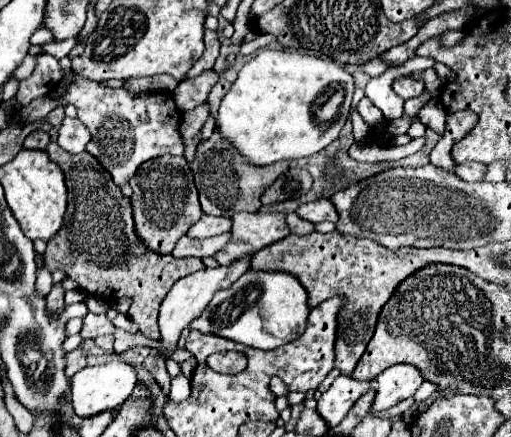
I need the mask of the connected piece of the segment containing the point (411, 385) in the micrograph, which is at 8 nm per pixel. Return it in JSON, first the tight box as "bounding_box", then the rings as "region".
{"bounding_box":[371,363,425,411],"region":[[[399,363],[385,369],[377,377],[377,395],[371,409],[383,411],[401,403],[407,397],[413,397],[423,381],[425,379],[421,371],[409,363]]]}

